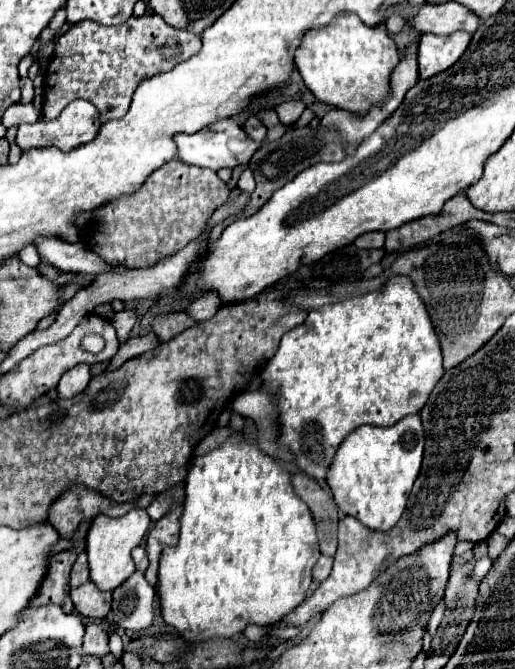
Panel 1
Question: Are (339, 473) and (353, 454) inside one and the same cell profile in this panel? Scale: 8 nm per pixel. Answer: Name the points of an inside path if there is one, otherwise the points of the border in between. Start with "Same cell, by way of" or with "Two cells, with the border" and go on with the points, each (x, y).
Same cell, by way of (339, 466)

